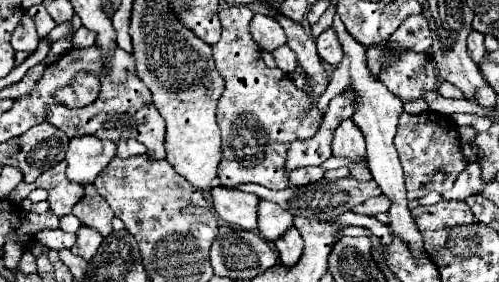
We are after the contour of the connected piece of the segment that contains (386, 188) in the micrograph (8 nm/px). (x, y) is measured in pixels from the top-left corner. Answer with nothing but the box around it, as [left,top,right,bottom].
[319,16,425,256]

